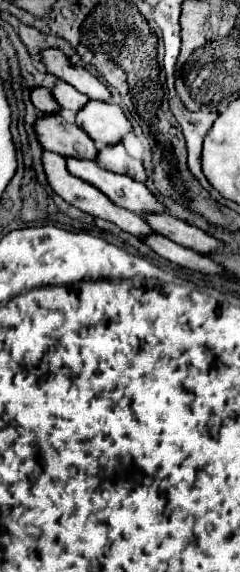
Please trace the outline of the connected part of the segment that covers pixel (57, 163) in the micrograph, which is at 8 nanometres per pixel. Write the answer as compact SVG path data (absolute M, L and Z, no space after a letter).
M43 151L43 169L45 169L45 175L47 175L47 181L51 185L51 189L63 197L69 205L93 215L93 217L99 217L99 219L107 219L111 223L115 223L119 229L139 237L147 231L151 231L151 227L137 215L137 213L131 213L129 209L123 209L119 205L115 205L113 201L109 201L107 197L103 197L103 193L99 189L95 189L93 185L89 185L87 181L81 181L79 177L73 177L71 173L67 173L67 167L65 167L65 159L59 155L59 153L51 153L51 151Z

